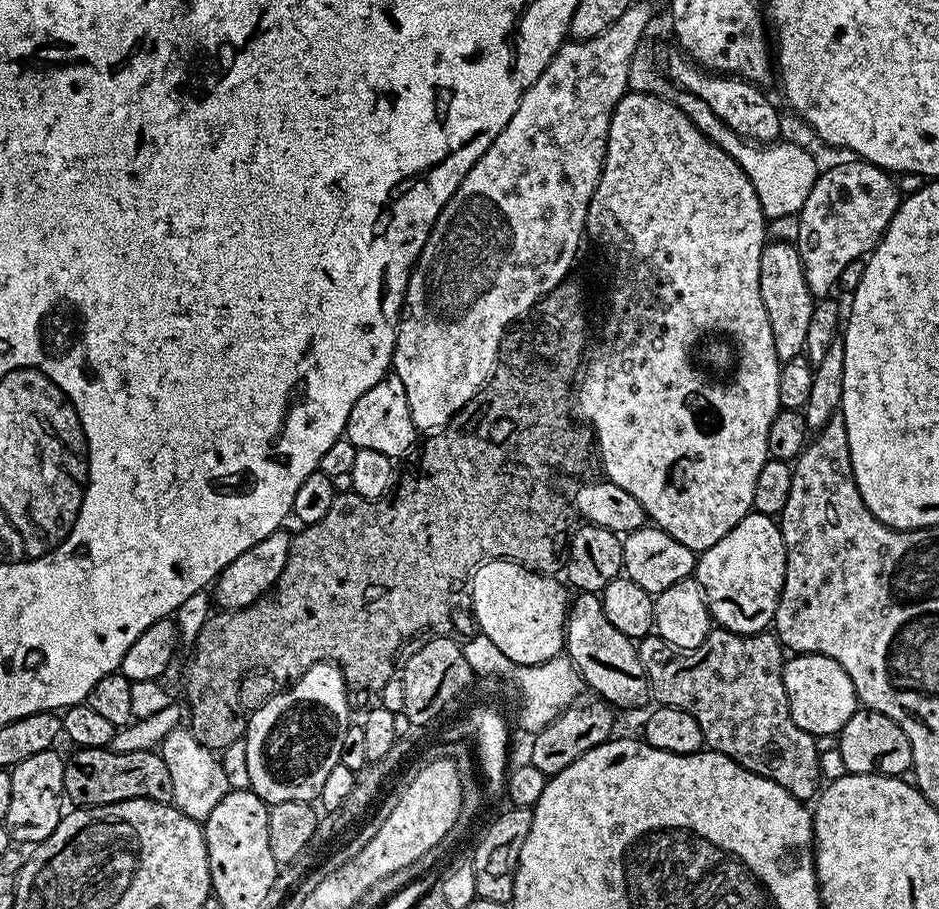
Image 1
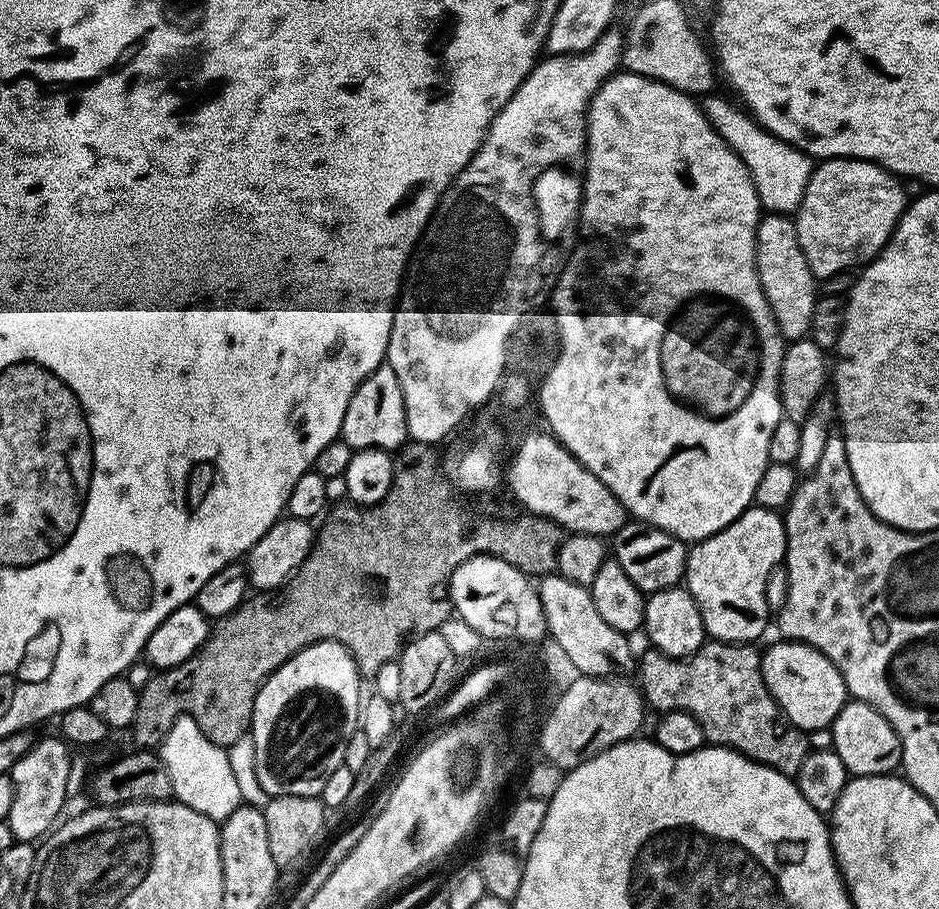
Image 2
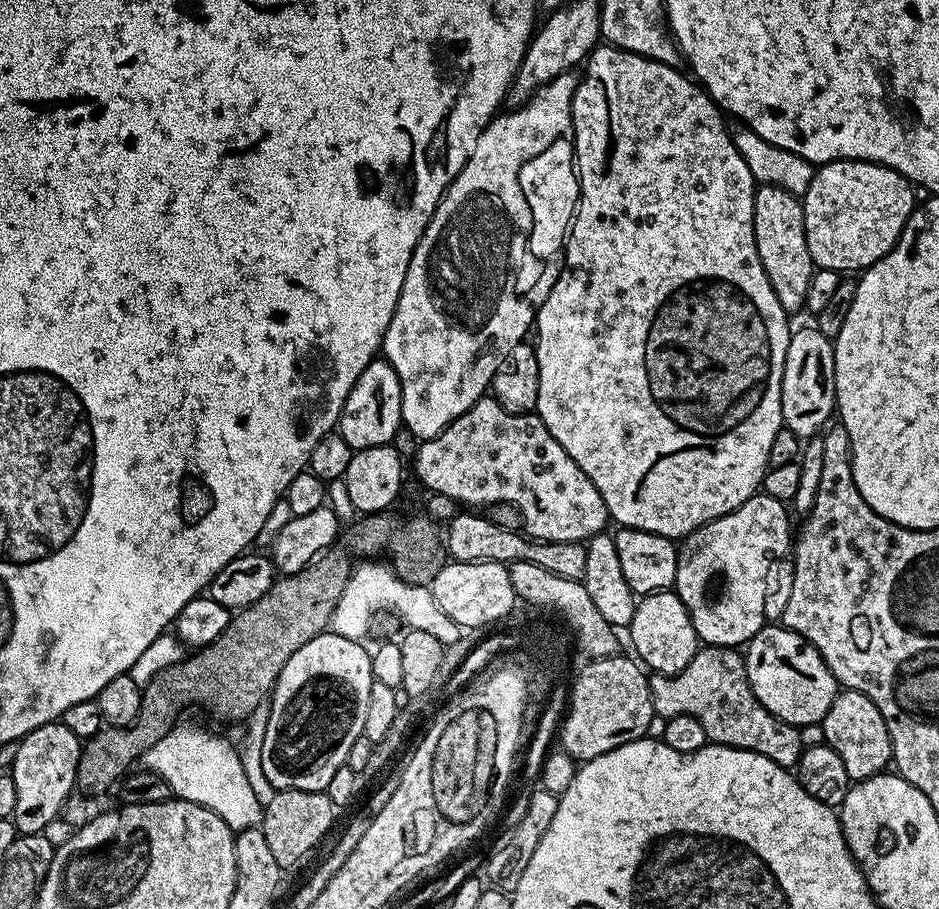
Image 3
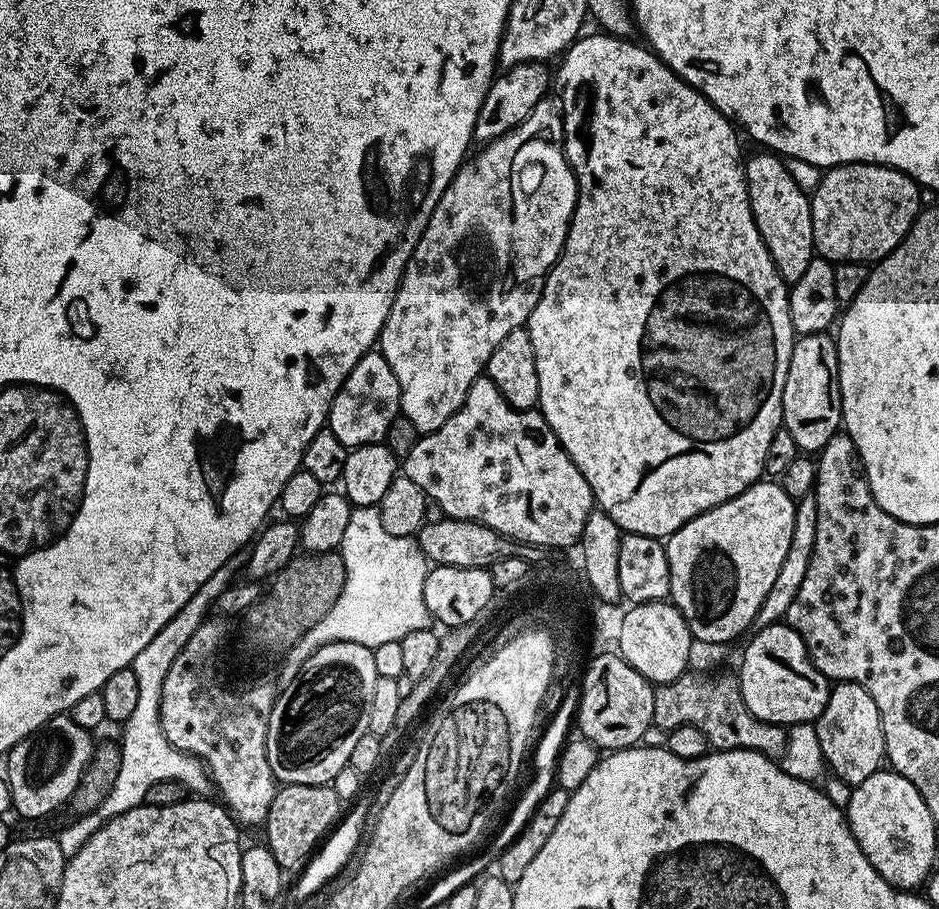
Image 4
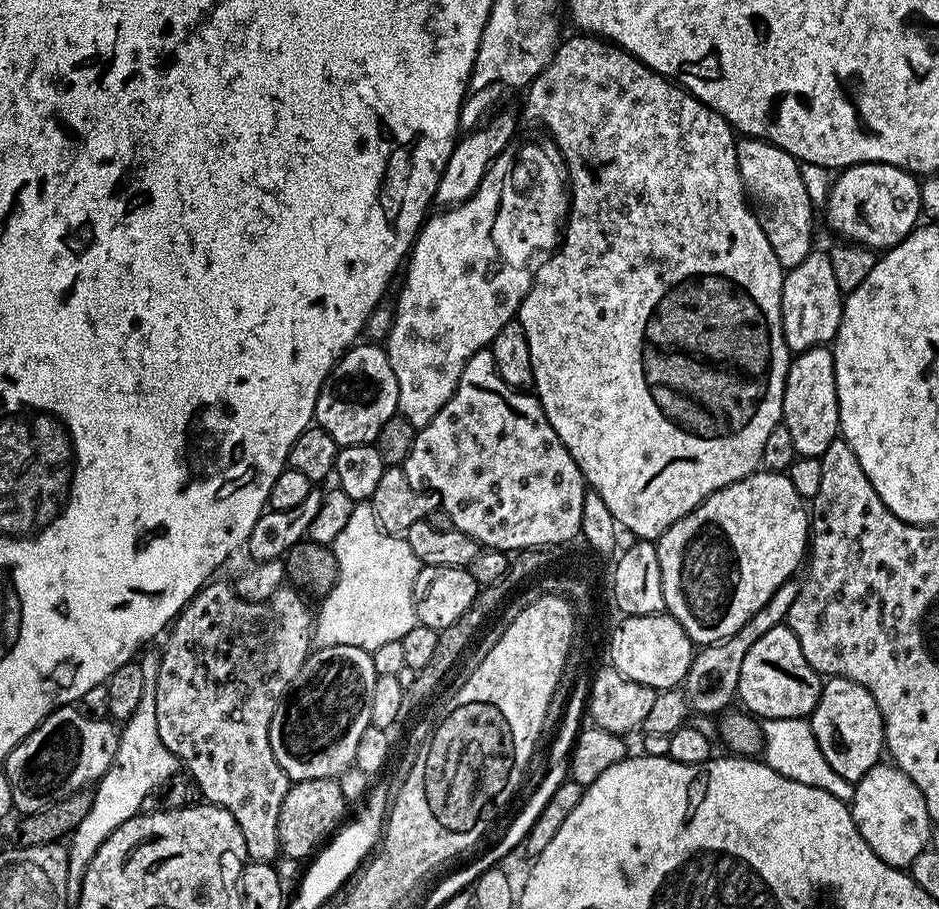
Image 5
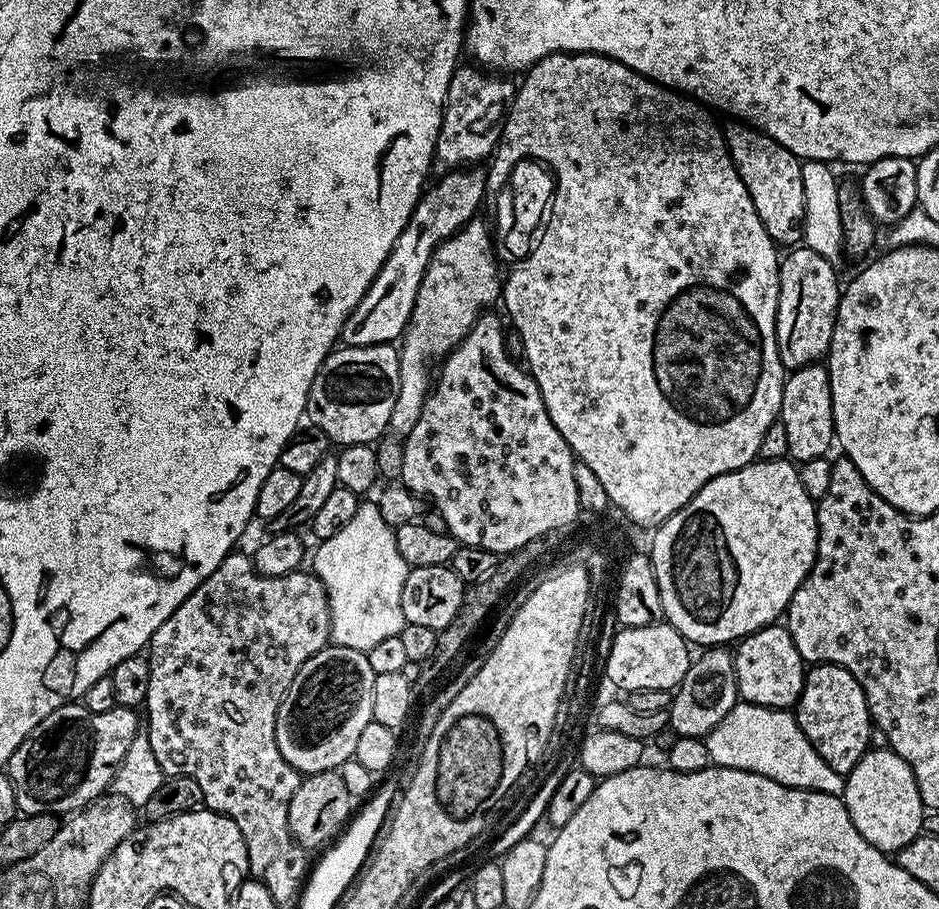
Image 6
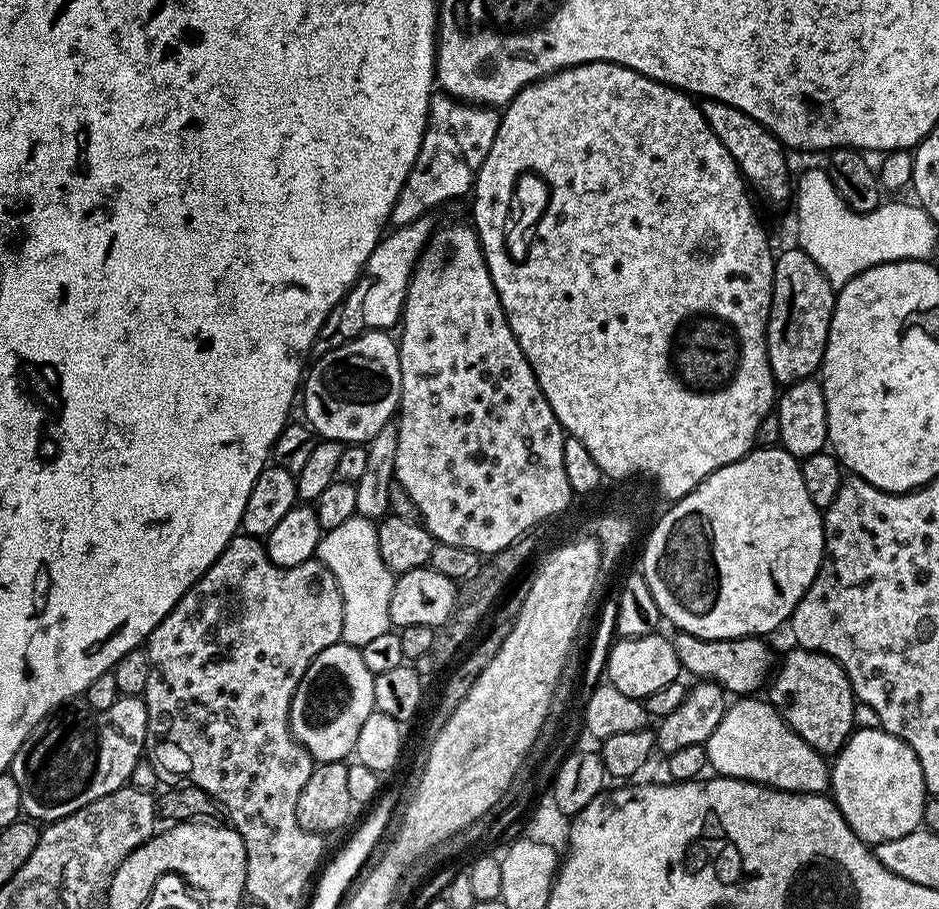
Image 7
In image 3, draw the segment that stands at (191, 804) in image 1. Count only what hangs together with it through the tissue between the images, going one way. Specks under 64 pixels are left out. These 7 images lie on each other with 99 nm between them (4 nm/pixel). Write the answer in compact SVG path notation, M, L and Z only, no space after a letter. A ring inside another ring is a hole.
M175 725L171 731L163 736L142 757L143 767L147 771L157 772L170 786L177 799L186 800L192 804L201 805L218 814L228 827L234 831L246 828L261 827L264 821L264 810L254 796L248 778L242 768L240 753L235 745L230 745L220 738L210 736L208 733L194 727Z

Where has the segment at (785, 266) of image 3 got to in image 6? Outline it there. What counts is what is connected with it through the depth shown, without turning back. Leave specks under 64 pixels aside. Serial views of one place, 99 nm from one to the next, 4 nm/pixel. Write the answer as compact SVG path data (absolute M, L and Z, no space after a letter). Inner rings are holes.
M729 119L722 131L728 152L732 155L734 166L750 194L750 202L754 202L754 210L758 210L758 218L762 218L762 226L770 234L777 245L796 246L801 243L804 227L804 211L806 193L802 191L802 161L784 144L774 142L760 128L745 124L742 120Z

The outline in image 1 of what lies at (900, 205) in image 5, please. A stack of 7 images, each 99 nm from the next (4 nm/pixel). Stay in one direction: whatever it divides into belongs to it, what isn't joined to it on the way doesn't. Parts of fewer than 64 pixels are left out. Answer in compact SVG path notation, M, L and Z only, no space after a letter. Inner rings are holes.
M853 161L838 164L826 171L823 169L817 175L810 195L797 215L799 228L794 243L799 251L799 257L802 258L803 277L806 278L807 288L817 299L825 299L831 293L829 291L835 289L842 270L850 262L871 253L880 243L881 237L899 208L900 193L898 194L892 182L893 177L885 169L869 164L868 161Z

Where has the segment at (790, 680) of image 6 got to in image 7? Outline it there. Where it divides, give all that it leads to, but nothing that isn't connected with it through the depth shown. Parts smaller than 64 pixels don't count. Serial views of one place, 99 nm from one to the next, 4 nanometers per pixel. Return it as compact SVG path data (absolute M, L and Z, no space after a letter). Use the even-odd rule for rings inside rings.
M677 631L672 645L680 659L680 667L700 682L712 681L720 685L725 693L744 698L755 688L763 689L770 676L768 663L772 652L768 649L767 639L759 636L740 636L736 640L703 640L688 632ZM765 679L765 680L764 680ZM736 692L736 693L732 693Z

